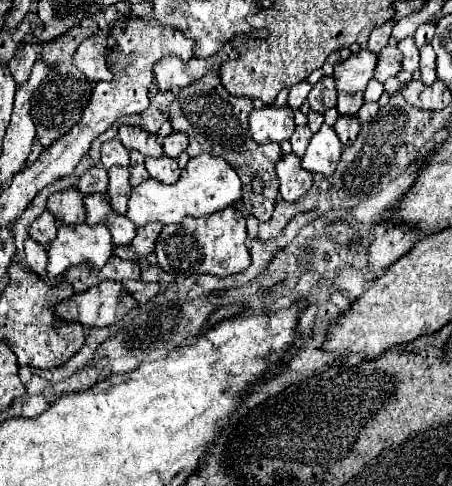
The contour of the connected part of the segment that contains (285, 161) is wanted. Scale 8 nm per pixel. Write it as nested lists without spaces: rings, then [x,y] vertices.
[[[294,153],[284,155],[276,163],[276,175],[280,179],[280,197],[282,197],[282,201],[294,203],[302,195],[306,195],[312,187],[312,173],[302,169],[300,157],[296,157]]]

